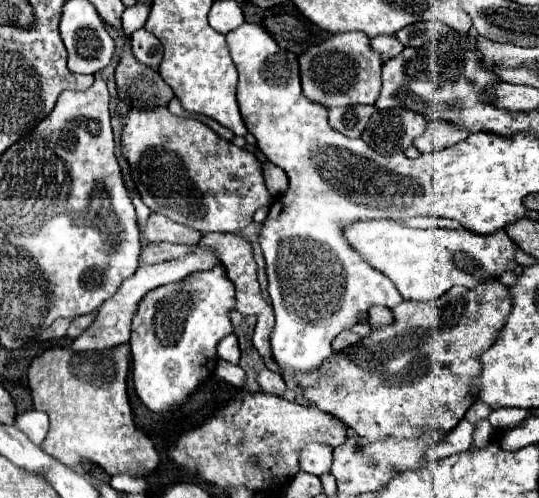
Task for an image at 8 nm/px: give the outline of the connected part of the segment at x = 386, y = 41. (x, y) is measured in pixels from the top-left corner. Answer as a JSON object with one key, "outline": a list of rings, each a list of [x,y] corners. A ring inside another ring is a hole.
{"outline":[[[379,36],[379,38],[371,40],[371,48],[387,62],[401,54],[403,44],[399,44],[399,40],[395,36]]]}

